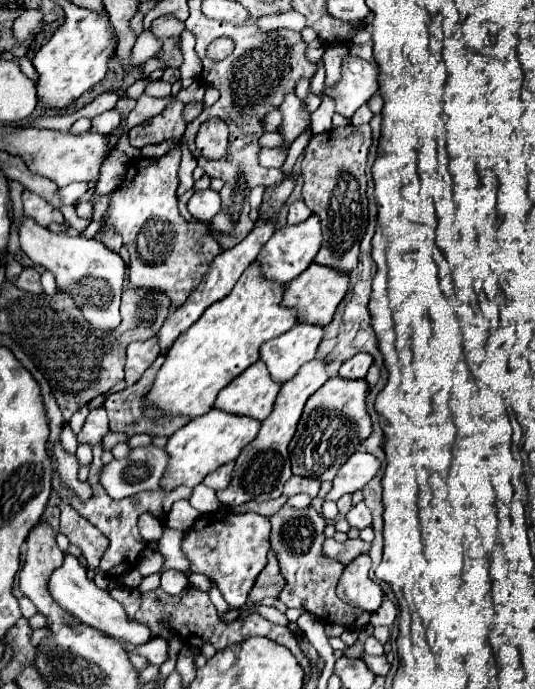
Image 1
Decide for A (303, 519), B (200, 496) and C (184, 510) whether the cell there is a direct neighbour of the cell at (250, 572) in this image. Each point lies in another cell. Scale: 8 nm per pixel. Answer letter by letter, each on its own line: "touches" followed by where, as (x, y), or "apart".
A: touches (269, 533)
B: touches (211, 511)
C: touches (193, 523)

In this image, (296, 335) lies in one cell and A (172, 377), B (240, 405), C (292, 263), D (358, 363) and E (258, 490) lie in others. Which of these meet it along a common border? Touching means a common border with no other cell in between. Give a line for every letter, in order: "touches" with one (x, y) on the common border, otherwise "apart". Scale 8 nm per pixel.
A: touches (273, 338)
B: touches (269, 372)
C: apart
D: apart
E: touches (297, 370)

